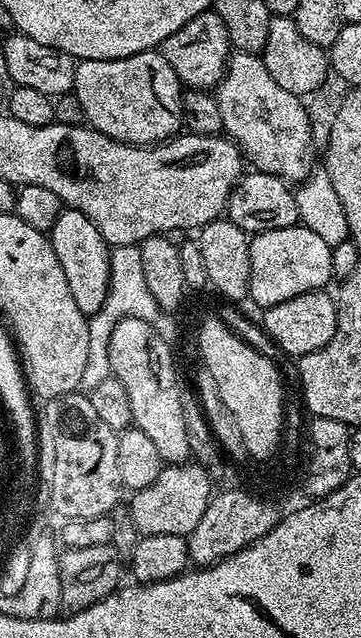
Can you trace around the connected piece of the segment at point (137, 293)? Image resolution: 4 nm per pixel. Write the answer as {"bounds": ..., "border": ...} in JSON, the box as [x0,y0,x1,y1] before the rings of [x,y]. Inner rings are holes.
{"bounds":[80,246,160,392],"border":[[[120,246],[113,248],[109,263],[109,291],[105,303],[96,314],[92,315],[87,323],[88,331],[88,356],[87,364],[81,378],[80,389],[90,392],[111,376],[111,362],[108,359],[108,345],[111,341],[112,329],[122,319],[136,317],[137,320],[151,322],[155,314],[159,314],[160,308],[156,305],[155,298],[148,290],[144,278],[144,265],[141,264],[141,256],[138,247]]]}

